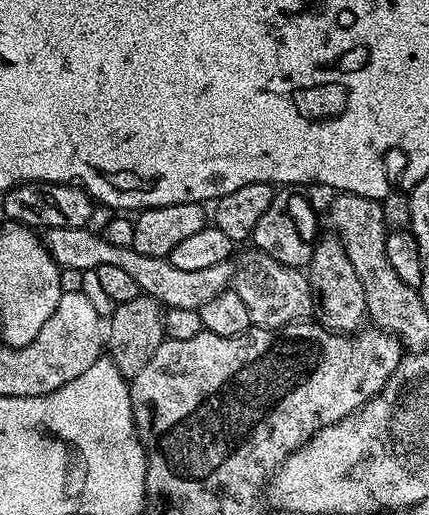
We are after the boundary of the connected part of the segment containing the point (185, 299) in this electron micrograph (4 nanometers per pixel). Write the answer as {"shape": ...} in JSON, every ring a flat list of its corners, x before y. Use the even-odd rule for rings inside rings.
{"shape":[[103,241,105,250,97,250,97,260,81,260,73,267,76,271,84,273,87,270,96,270,104,265,114,265,123,272,129,273,135,284,139,285,142,293,150,298,156,299,164,307,177,309,199,310,211,300,217,299,219,295,232,285,233,277,236,274,236,265,232,261,223,264,215,264,212,268,203,268,201,271,184,271,175,268,168,259,143,256,142,253,135,252,133,247,119,248,118,245,111,245]]}

